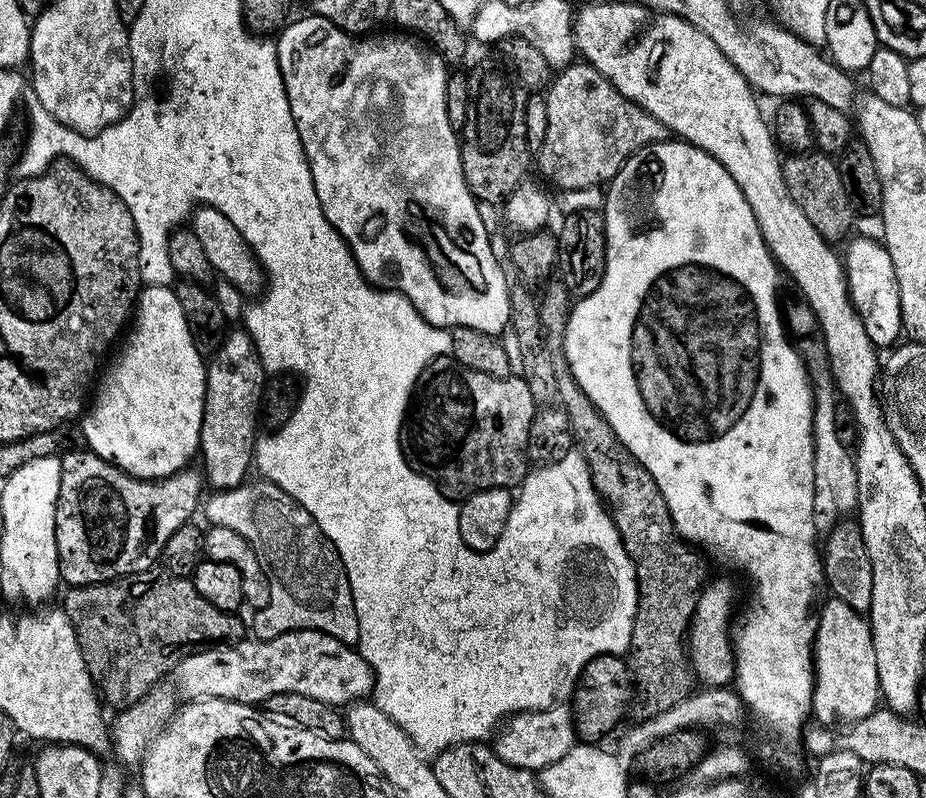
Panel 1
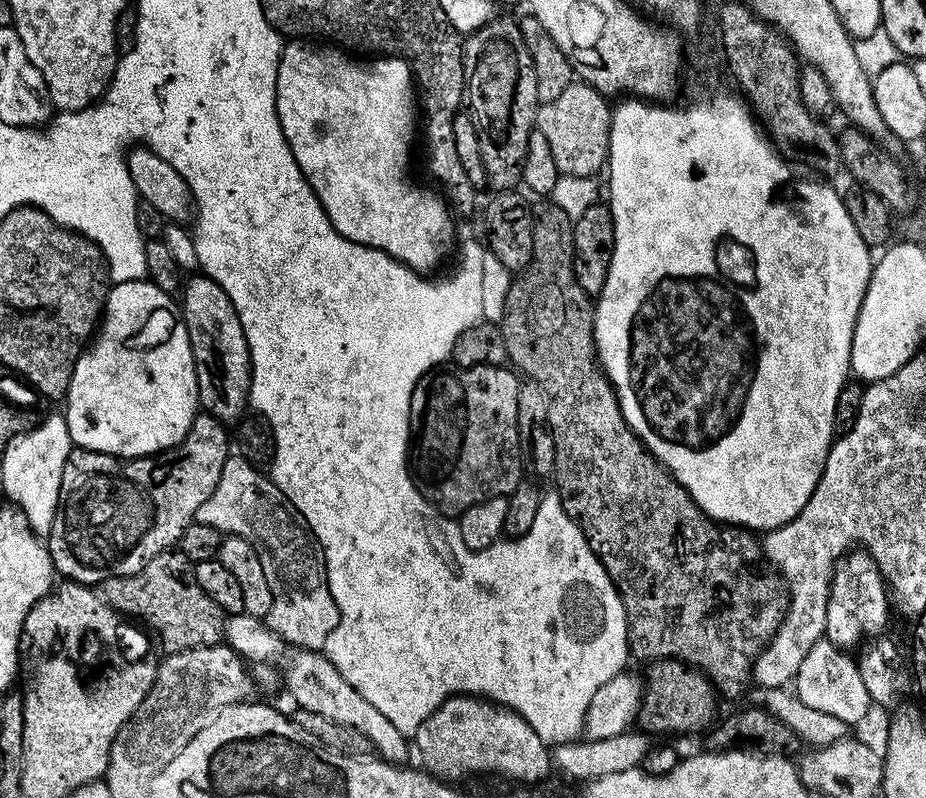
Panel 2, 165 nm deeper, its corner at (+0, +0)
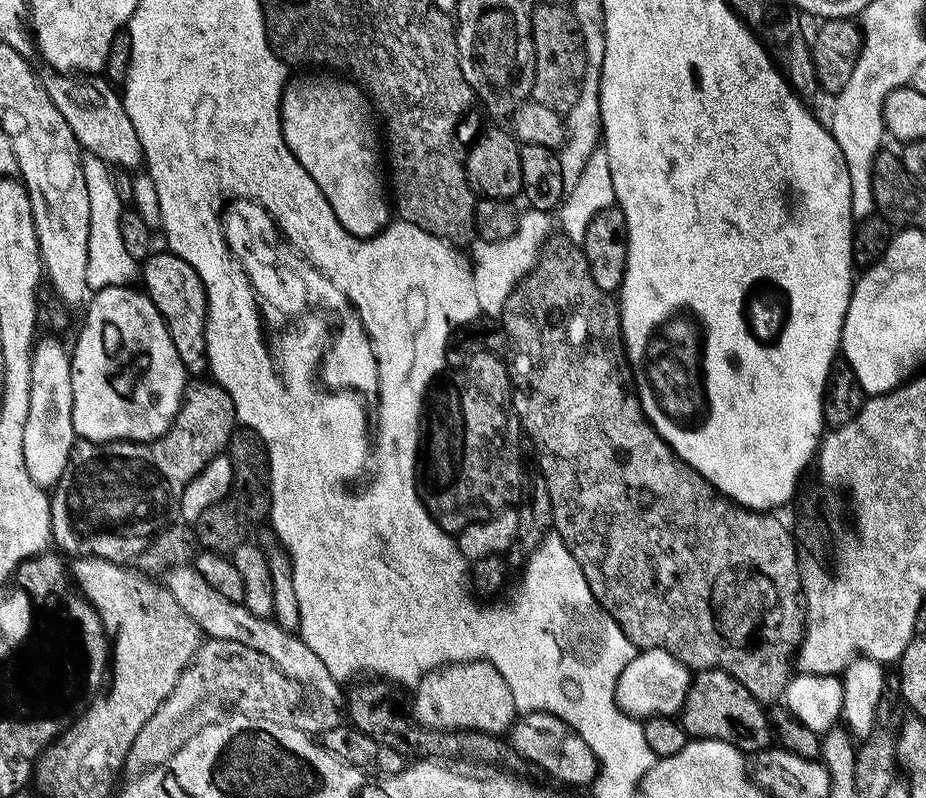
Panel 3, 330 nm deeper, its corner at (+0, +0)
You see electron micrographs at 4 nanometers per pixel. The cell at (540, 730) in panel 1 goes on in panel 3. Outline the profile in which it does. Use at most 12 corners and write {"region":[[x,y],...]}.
{"region":[[661,648],[637,651],[616,683],[627,716],[675,717],[693,673]]}

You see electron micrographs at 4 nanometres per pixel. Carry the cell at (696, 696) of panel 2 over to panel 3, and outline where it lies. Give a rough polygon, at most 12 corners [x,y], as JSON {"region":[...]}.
{"region":[[717,668],[693,675],[678,719],[689,737],[745,754],[769,747],[765,705]]}

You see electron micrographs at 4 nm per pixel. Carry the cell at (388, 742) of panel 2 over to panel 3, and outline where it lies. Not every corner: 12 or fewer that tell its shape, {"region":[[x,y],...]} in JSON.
{"region":[[195,566],[166,586],[205,637],[266,654],[321,701],[341,685],[296,632],[222,598]]}

